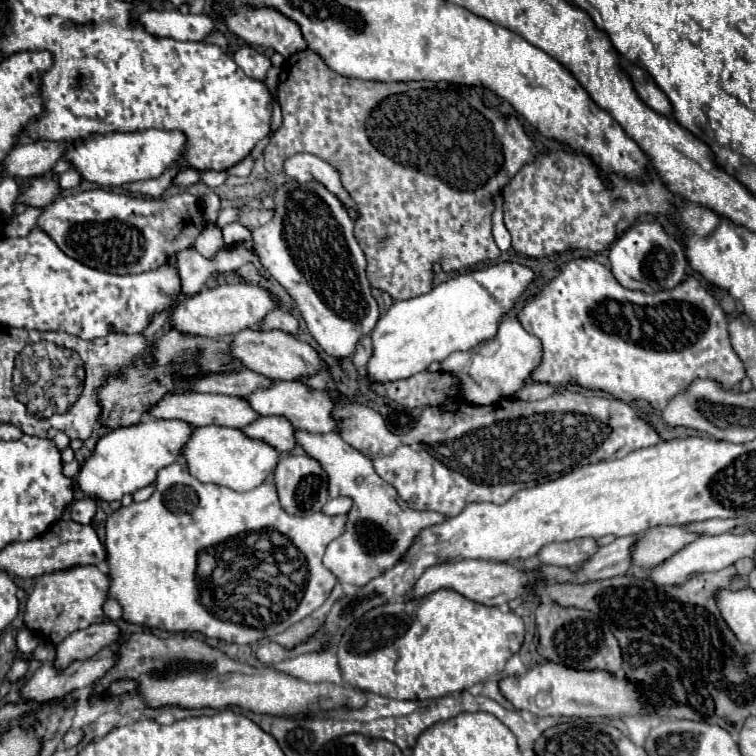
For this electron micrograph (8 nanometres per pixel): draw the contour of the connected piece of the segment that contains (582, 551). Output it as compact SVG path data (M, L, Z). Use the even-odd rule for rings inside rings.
M572 539L570 543L548 543L538 553L540 563L550 563L556 567L578 567L586 555L598 551L596 539Z

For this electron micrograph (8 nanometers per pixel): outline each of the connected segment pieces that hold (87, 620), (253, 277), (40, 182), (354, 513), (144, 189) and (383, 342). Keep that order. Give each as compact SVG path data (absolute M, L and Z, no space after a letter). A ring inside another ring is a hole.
M78 565L66 571L56 571L38 577L32 595L26 603L24 623L30 631L40 631L44 639L58 645L70 633L78 629L86 629L94 623L102 623L106 619L102 605L108 599L110 577L102 573L96 565Z
M246 263L242 269L238 269L238 275L242 275L248 283L260 283L262 275L258 273L258 269L252 263Z
M36 177L30 183L30 189L18 197L18 201L26 203L28 207L46 207L62 193L58 181L50 177Z
M296 431L296 441L306 449L310 457L320 461L320 465L328 473L330 497L348 495L354 501L344 535L334 539L324 555L324 565L338 577L340 583L366 585L382 571L394 567L424 527L442 523L446 519L442 513L436 511L410 509L398 497L396 489L380 479L380 475L374 471L372 461L350 447L338 433L312 435L306 431Z
M166 171L162 177L158 179L150 179L150 181L138 181L138 183L130 183L130 185L124 185L126 189L134 191L134 193L142 193L142 195L148 195L148 197L160 197L168 187L170 187L170 181L174 177L174 171Z
M504 261L458 273L420 297L394 301L372 331L374 353L368 363L370 379L406 379L428 369L434 361L444 361L454 351L472 351L480 343L490 341L498 333L498 323L514 309L536 277L538 273L532 267Z

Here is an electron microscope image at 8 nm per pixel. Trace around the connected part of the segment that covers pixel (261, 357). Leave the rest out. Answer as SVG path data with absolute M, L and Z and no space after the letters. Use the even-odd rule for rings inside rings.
M244 329L238 335L234 335L232 341L232 355L236 361L240 361L246 369L252 369L260 375L282 379L282 381L296 381L306 375L316 375L318 371L328 369L328 363L308 345L284 331L262 331L262 329Z

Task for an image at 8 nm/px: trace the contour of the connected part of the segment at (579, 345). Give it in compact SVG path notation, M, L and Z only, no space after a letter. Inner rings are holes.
M572 259L568 261L560 275L556 279L552 279L550 283L546 283L538 295L528 301L524 305L524 309L520 311L518 315L522 327L536 335L542 345L544 345L544 357L542 357L542 363L540 367L532 373L532 381L542 381L542 383L550 383L550 385L578 385L578 387L584 387L584 389L600 389L600 391L606 391L610 395L614 395L616 399L622 399L622 401L636 401L636 399L644 399L648 401L654 409L662 411L666 407L666 403L670 403L670 399L674 395L678 395L678 391L686 391L686 387L690 387L690 383L694 379L714 379L716 383L722 383L722 387L726 389L736 389L738 383L746 377L746 369L742 367L742 361L738 359L738 355L734 355L734 349L732 349L732 343L730 343L730 335L728 335L728 317L724 313L724 309L720 307L720 303L702 287L702 283L694 277L688 277L684 283L680 283L678 287L670 289L670 291L658 291L654 295L646 295L642 291L630 291L630 289L624 289L612 275L610 269L606 269L604 265L592 261L592 259Z

